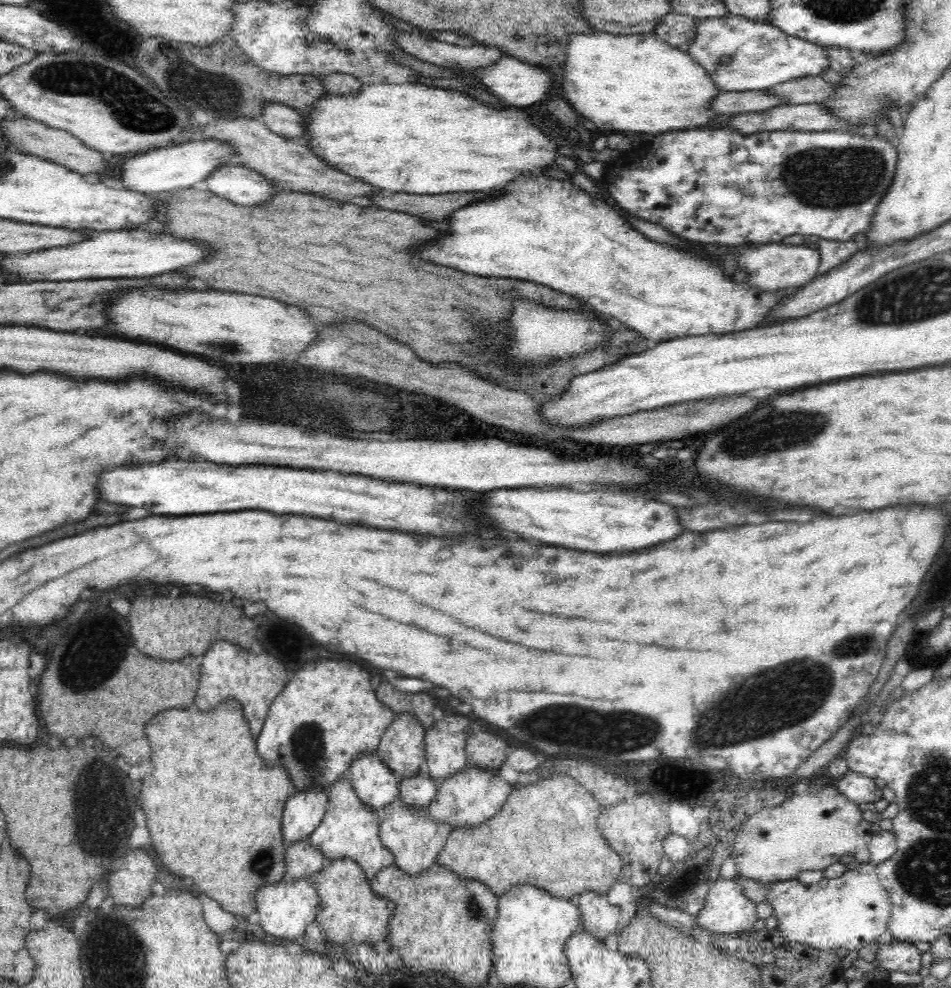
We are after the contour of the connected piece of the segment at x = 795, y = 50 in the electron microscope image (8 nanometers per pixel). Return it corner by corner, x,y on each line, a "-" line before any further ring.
724,14
698,19
691,30
694,40
684,52
702,65
718,92
762,91
792,78
816,76
828,68
821,45
790,36
768,23

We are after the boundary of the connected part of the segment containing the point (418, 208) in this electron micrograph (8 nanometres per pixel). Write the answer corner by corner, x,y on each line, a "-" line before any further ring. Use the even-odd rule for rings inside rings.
452,192
452,194
432,194
432,196
420,196
420,194
392,194
392,196
378,196
378,200
370,198
371,206
386,208
392,212
404,212
418,218
428,220
444,220
454,210
462,208
464,204
490,198
492,192

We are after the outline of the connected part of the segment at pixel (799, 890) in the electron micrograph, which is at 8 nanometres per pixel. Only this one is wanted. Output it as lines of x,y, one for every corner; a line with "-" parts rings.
862,863
854,869
848,869
840,878
826,879
819,883
806,885
798,878
769,883
764,885
769,893
766,894
766,903
772,907
772,915
777,920
778,935
790,945
802,945
809,950
827,951
845,948
854,956
856,952
875,943
886,931
891,916
891,900
888,892
880,884
877,870
873,863

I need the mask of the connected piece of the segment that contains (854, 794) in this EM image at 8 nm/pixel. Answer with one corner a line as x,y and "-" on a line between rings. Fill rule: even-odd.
850,770
837,779
834,787
856,804
874,803
879,796
879,789
873,779

